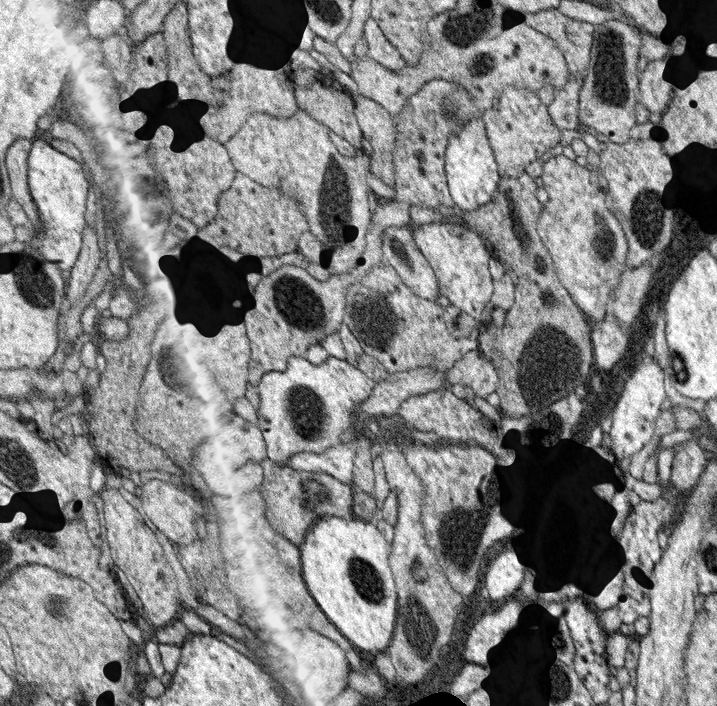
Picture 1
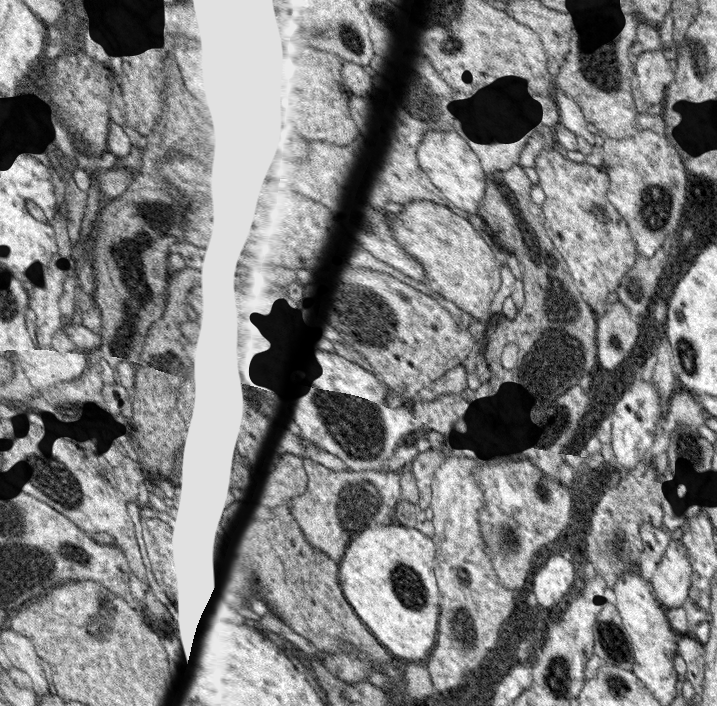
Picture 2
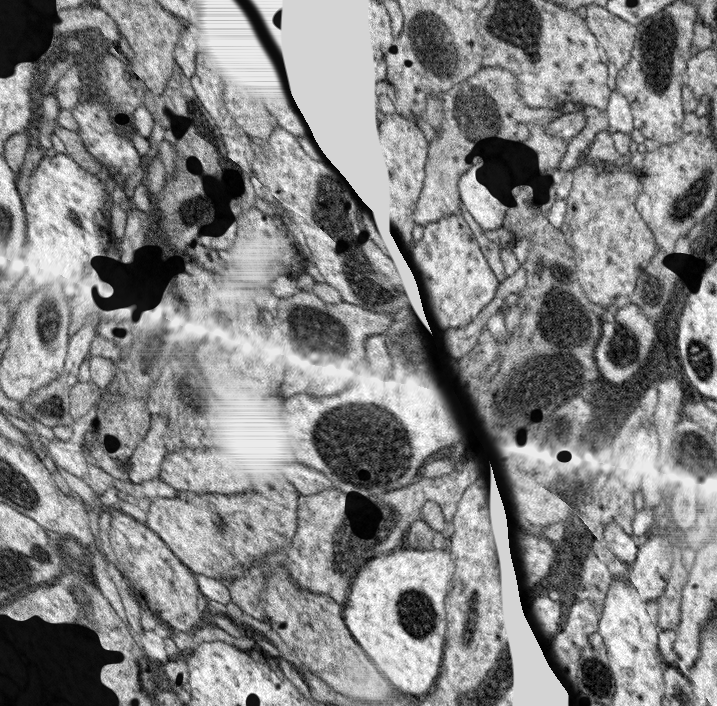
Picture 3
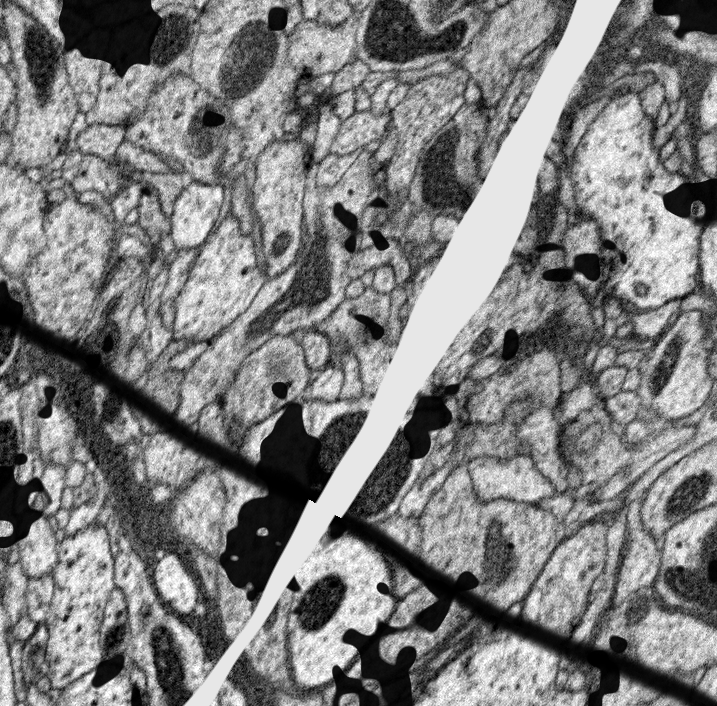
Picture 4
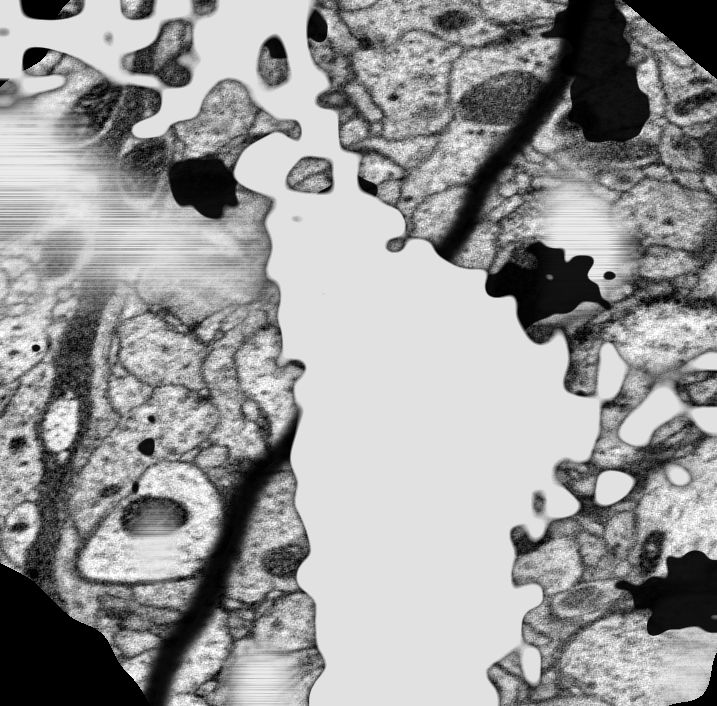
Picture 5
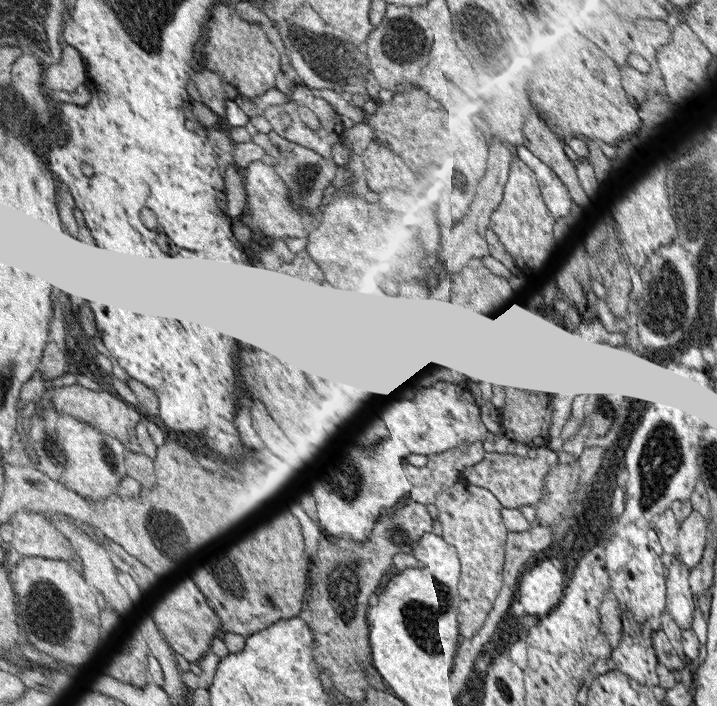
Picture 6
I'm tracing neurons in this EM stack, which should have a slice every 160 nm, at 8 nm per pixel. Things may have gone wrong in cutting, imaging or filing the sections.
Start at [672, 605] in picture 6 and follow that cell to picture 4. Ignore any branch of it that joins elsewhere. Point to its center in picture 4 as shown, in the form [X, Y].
[39, 592]

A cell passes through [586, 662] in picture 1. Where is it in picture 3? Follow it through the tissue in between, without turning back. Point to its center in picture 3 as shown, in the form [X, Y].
[626, 623]

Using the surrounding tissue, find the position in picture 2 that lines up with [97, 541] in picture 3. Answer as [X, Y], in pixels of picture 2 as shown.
[141, 547]

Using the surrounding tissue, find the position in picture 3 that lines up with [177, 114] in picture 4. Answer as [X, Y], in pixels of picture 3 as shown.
[519, 102]

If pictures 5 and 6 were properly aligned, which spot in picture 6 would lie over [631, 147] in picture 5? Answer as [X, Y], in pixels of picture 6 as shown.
[290, 27]

